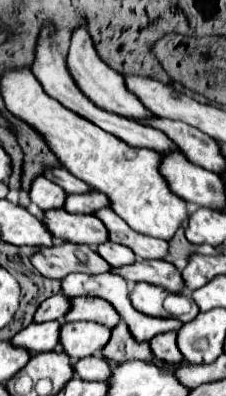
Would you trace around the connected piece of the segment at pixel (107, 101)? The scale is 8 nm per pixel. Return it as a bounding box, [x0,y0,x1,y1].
[66,25,152,119]

